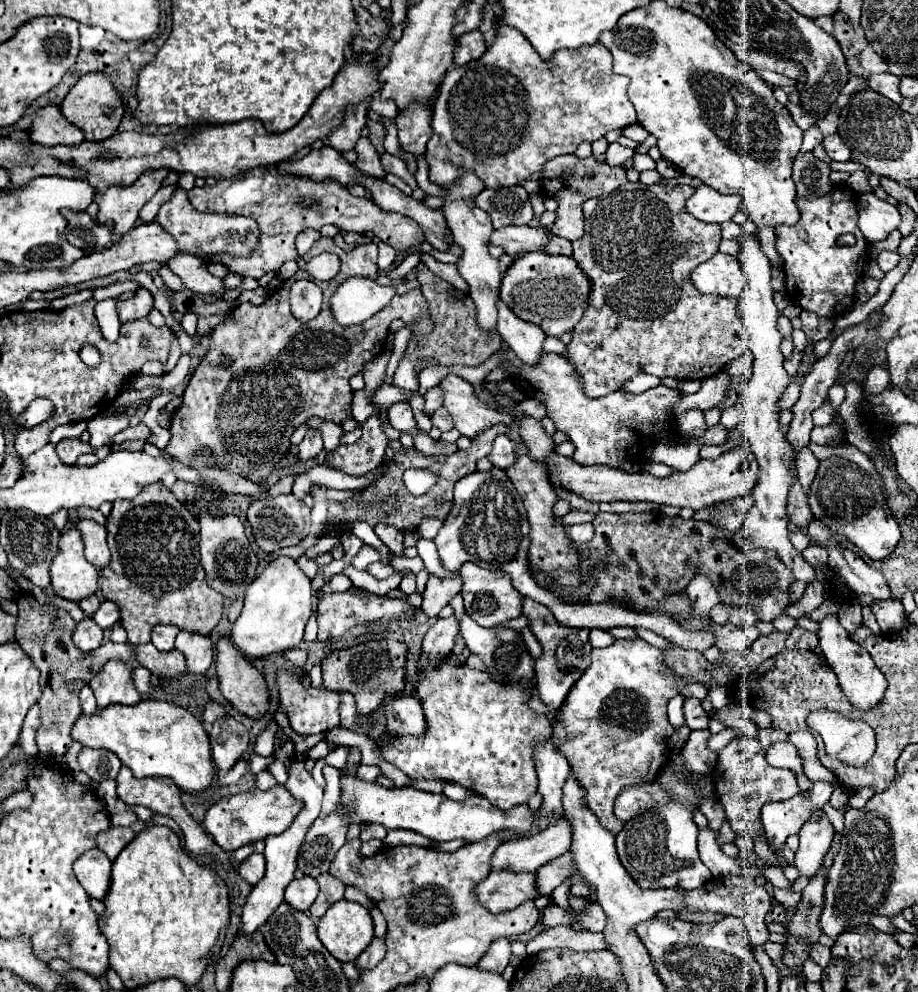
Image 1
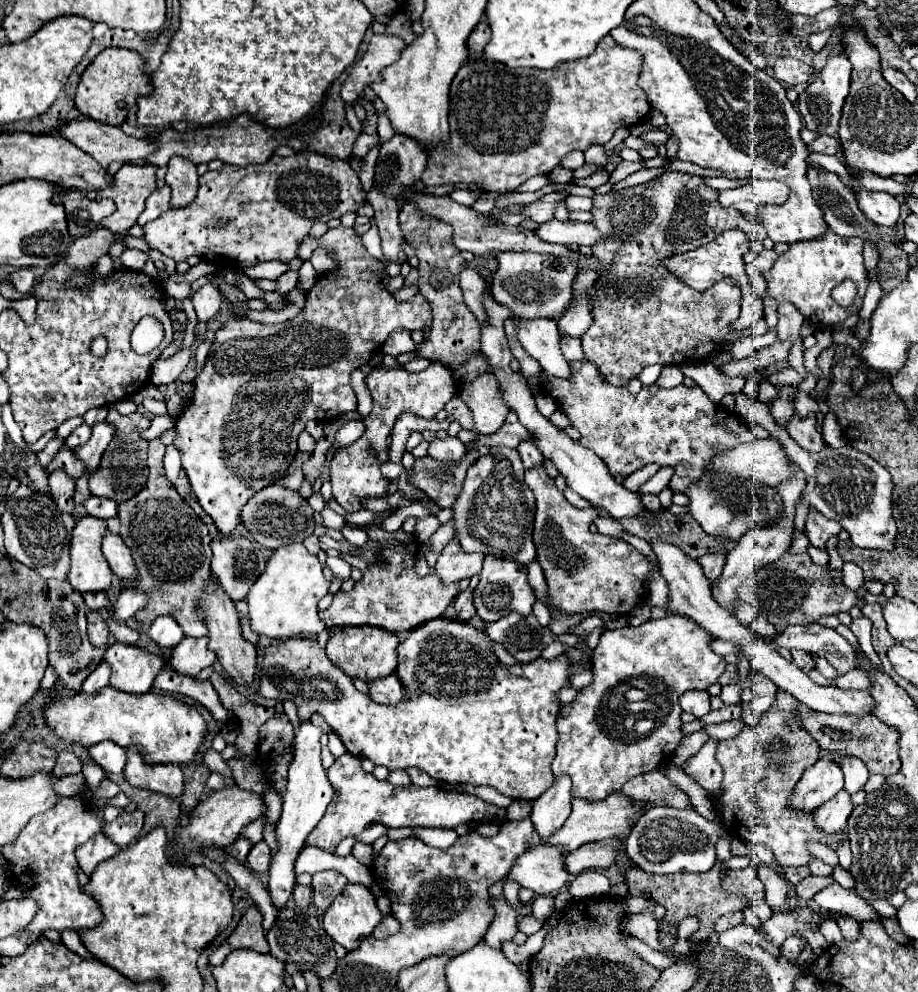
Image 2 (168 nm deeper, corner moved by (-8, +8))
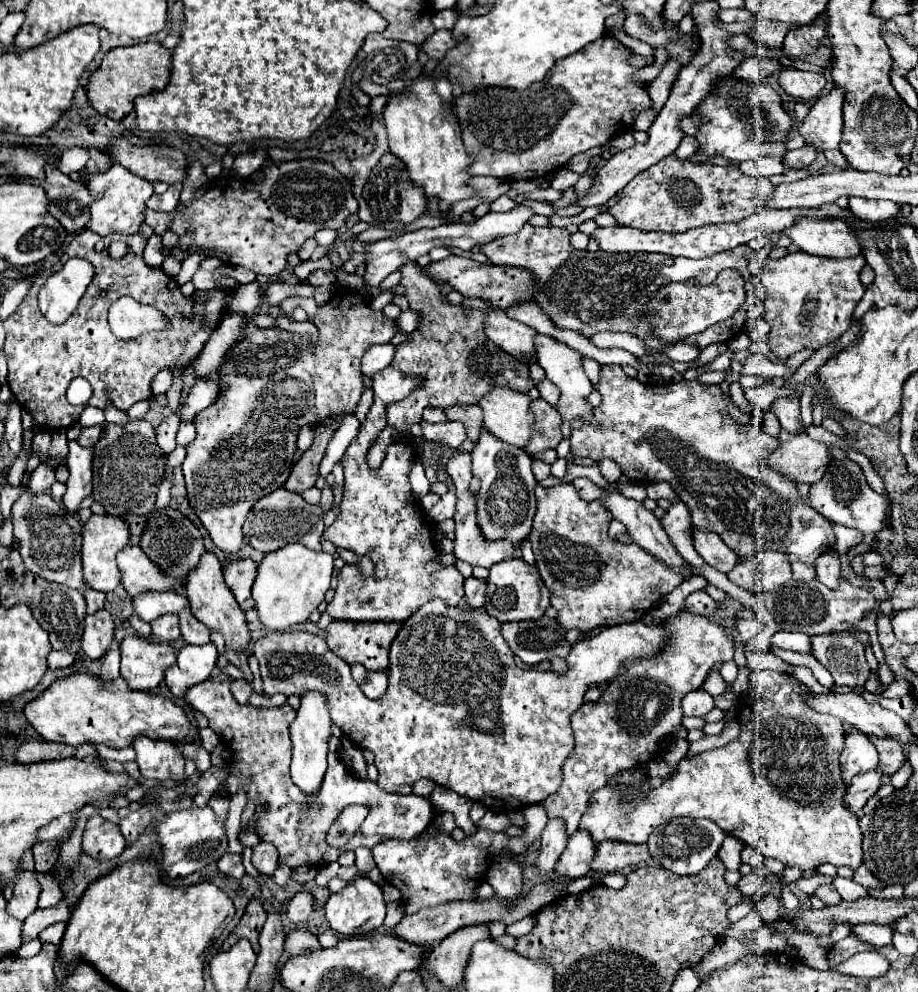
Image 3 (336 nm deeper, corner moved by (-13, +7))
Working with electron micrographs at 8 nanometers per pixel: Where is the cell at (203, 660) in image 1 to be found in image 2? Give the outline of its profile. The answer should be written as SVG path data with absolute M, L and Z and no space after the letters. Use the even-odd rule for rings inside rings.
M184 636L182 642L174 648L170 666L186 676L196 676L200 670L212 666L216 662L216 652L208 648L208 638L192 638Z

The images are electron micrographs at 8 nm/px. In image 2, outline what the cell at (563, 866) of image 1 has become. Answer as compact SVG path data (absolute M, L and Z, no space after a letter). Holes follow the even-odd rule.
M610 838L592 842L592 844L588 842L580 846L578 850L566 854L564 866L572 876L590 868L610 868L614 864L614 856L618 848L620 848L620 842L612 842Z

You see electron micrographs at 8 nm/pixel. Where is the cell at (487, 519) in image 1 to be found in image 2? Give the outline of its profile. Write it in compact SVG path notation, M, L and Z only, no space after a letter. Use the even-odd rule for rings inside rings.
M496 446L490 450L488 456L480 456L466 472L466 480L462 486L462 492L458 494L454 506L452 506L452 520L454 520L454 536L458 538L464 552L482 552L496 558L508 558L514 562L520 562L522 566L528 566L532 560L536 560L536 546L532 540L534 530L534 494L524 482L524 466L516 450Z

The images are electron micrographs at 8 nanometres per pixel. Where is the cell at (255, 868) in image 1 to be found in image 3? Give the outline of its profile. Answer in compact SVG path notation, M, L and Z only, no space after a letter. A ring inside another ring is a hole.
M257 843L253 847L253 865L259 873L263 875L273 875L273 871L277 869L279 865L279 855L277 855L277 849L271 845L271 843Z

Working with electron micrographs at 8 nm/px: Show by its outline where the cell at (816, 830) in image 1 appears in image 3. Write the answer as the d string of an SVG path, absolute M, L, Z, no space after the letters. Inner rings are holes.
M873 769L873 771L865 771L861 775L855 775L855 779L849 785L849 793L845 797L849 809L853 813L859 813L861 807L879 791L879 787L885 783L885 777L881 775L881 771Z

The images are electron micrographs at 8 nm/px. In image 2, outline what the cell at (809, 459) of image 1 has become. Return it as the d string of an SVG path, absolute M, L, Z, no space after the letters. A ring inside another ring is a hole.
M812 414L808 418L790 418L788 434L808 452L820 452L826 448L822 434L816 432L816 416Z

